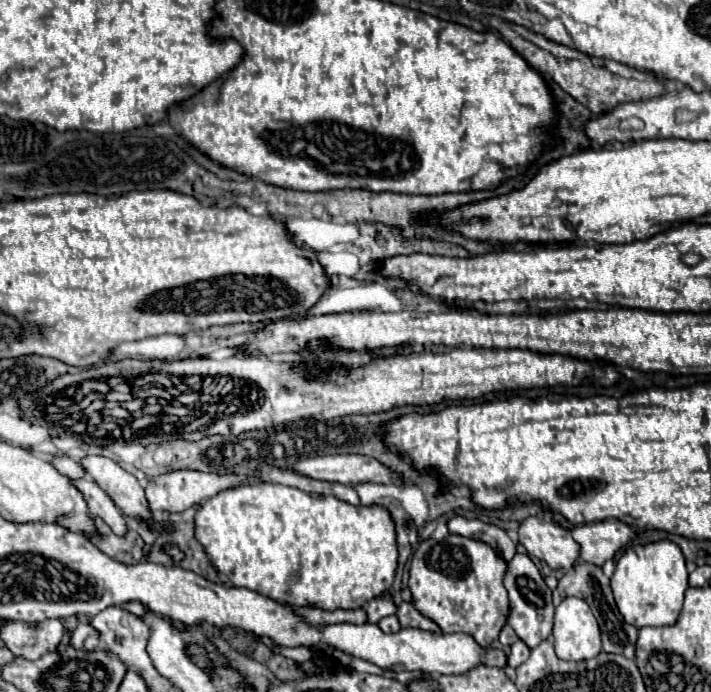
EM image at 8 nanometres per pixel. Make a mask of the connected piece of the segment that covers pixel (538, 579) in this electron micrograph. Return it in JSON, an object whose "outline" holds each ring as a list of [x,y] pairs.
{"outline":[[[516,554],[508,562],[508,572],[504,578],[504,586],[508,590],[510,598],[510,616],[508,624],[514,628],[518,638],[528,646],[534,648],[542,640],[546,640],[552,634],[552,618],[554,618],[554,606],[552,606],[552,592],[544,584],[544,578],[540,576],[536,564],[526,554]]]}

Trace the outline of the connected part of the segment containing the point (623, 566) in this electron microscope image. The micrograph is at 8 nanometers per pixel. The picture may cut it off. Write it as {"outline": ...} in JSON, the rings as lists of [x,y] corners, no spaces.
{"outline":[[[664,540],[646,546],[632,546],[616,560],[616,572],[612,576],[614,600],[624,620],[636,628],[676,624],[686,588],[688,572],[684,556],[674,542]]]}

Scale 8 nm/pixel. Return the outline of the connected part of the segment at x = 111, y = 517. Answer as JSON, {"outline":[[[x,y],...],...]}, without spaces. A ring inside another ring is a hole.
{"outline":[[[82,478],[80,482],[72,480],[72,484],[84,494],[90,514],[102,518],[116,536],[126,536],[128,532],[128,520],[126,516],[116,508],[116,504],[112,502],[112,498],[90,478]]]}

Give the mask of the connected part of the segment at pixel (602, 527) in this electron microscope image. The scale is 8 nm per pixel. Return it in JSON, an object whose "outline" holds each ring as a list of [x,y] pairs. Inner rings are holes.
{"outline":[[[620,520],[582,524],[570,534],[576,538],[576,542],[580,542],[580,558],[600,568],[606,560],[614,560],[616,554],[636,538],[636,530]]]}

